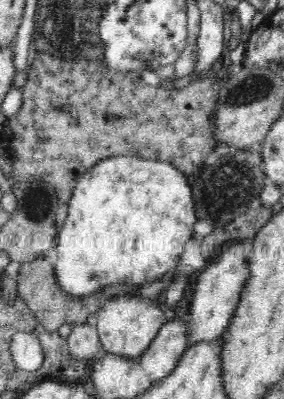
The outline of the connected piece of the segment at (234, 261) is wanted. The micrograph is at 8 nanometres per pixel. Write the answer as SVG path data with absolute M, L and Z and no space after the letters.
M249 241L228 242L222 248L222 252L218 254L216 262L210 264L208 268L203 268L200 272L190 303L190 322L188 322L190 344L204 339L213 339L228 330L228 326L235 318L236 310L239 308L242 292L246 290L246 284L250 280L249 248Z

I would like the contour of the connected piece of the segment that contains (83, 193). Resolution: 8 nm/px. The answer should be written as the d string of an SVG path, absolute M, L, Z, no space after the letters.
M111 155L100 159L78 180L68 204L68 215L57 237L56 277L68 294L90 295L116 283L136 286L163 280L180 262L186 242L198 222L197 199L191 178L174 163L136 155Z

